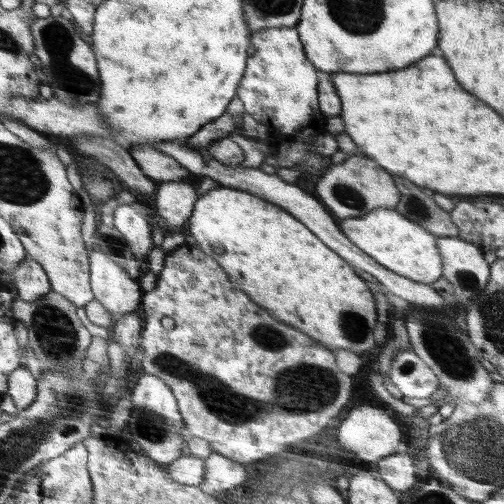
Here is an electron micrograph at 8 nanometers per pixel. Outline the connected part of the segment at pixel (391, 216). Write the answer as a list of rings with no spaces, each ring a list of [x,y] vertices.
[[[379,208],[362,216],[348,218],[339,224],[344,236],[360,250],[388,270],[418,283],[432,285],[443,276],[443,257],[439,253],[438,236],[412,222],[395,208]]]

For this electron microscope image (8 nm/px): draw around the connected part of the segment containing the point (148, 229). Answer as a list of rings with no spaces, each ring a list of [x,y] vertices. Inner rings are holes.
[[[142,201],[128,205],[122,204],[114,213],[115,226],[127,239],[146,273],[148,273],[150,256],[156,247],[149,213],[146,203]]]

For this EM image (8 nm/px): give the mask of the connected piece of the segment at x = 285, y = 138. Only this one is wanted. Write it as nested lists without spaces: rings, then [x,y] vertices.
[[[296,27],[266,28],[251,33],[251,41],[254,51],[239,88],[240,102],[245,112],[270,130],[272,144],[268,145],[278,168],[299,164],[304,168],[302,178],[318,176],[329,168],[331,161],[310,148],[312,138],[327,132],[326,118],[318,110],[321,72],[307,57]]]

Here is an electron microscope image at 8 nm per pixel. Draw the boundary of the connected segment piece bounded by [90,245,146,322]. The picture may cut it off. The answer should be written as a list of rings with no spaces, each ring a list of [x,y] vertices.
[[[100,246],[91,255],[91,273],[95,297],[105,304],[116,322],[142,307],[146,293],[127,270],[108,258]]]

